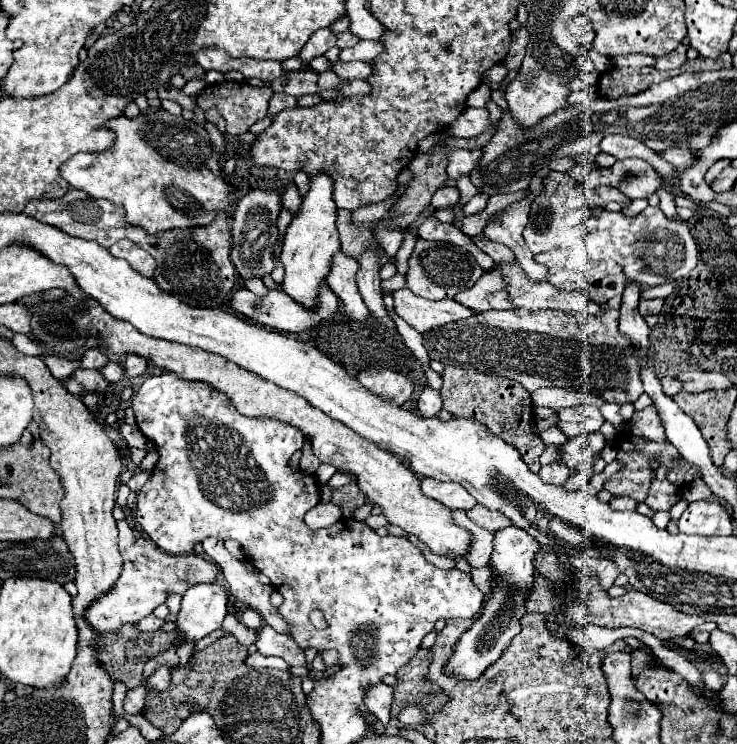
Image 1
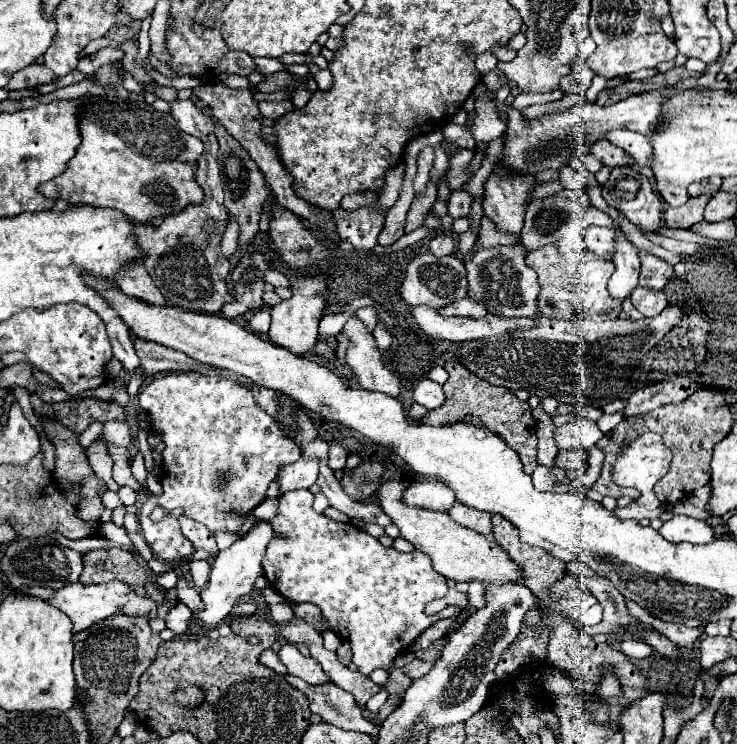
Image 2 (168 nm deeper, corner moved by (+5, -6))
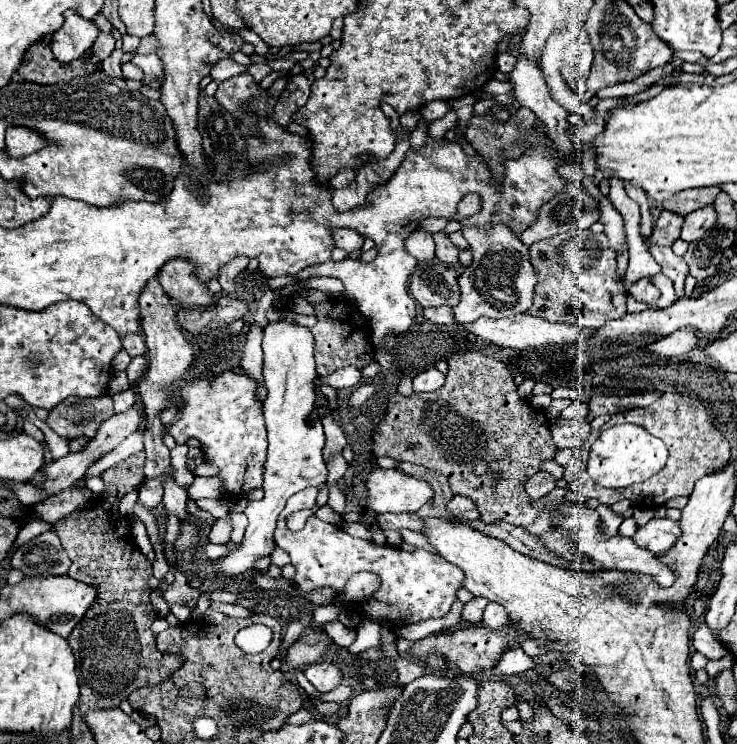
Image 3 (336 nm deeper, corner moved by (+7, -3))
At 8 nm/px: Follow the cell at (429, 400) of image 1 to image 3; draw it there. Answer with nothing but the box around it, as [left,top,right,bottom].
[414,367,444,393]

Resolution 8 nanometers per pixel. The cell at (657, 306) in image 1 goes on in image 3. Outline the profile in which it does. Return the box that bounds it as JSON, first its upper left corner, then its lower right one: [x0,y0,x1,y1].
[628,279,660,305]

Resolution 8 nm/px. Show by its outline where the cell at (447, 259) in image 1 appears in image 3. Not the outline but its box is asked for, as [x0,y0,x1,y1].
[410,261,460,307]

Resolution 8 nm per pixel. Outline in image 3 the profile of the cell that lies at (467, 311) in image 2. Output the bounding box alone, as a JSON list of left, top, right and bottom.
[422,307,454,325]

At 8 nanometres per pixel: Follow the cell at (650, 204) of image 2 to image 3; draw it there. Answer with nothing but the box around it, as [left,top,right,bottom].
[650,247,688,297]

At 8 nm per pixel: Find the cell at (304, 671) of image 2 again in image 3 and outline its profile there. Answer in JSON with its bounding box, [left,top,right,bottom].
[304,661,342,693]

